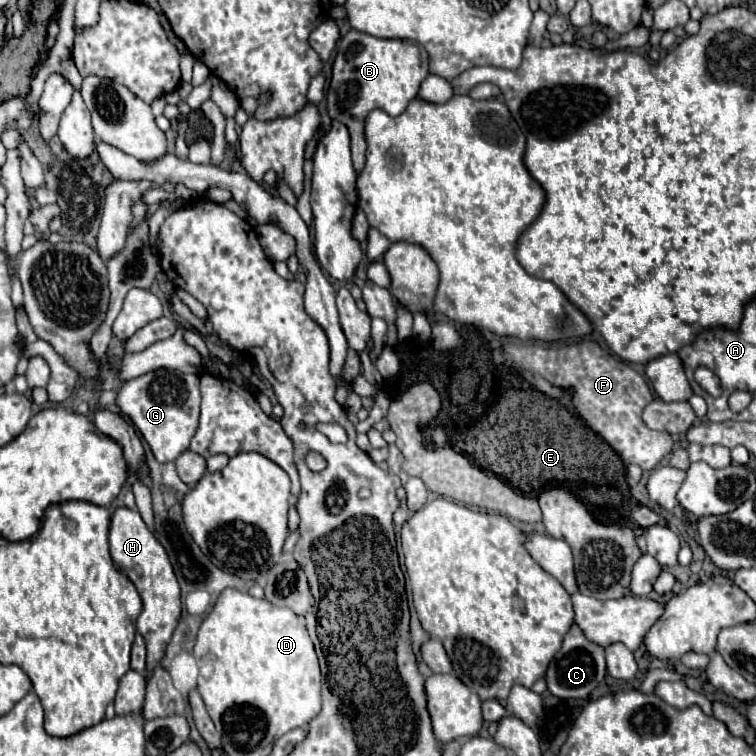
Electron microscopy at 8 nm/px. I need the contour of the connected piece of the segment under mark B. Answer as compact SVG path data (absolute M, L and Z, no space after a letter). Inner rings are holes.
M350 30L340 38L332 66L332 80L328 86L328 112L334 120L344 122L350 130L352 160L358 174L364 168L366 144L362 120L366 114L374 108L382 108L390 116L402 114L408 102L418 96L420 84L428 74L428 54L416 44L408 44L404 40L382 40L358 30Z

